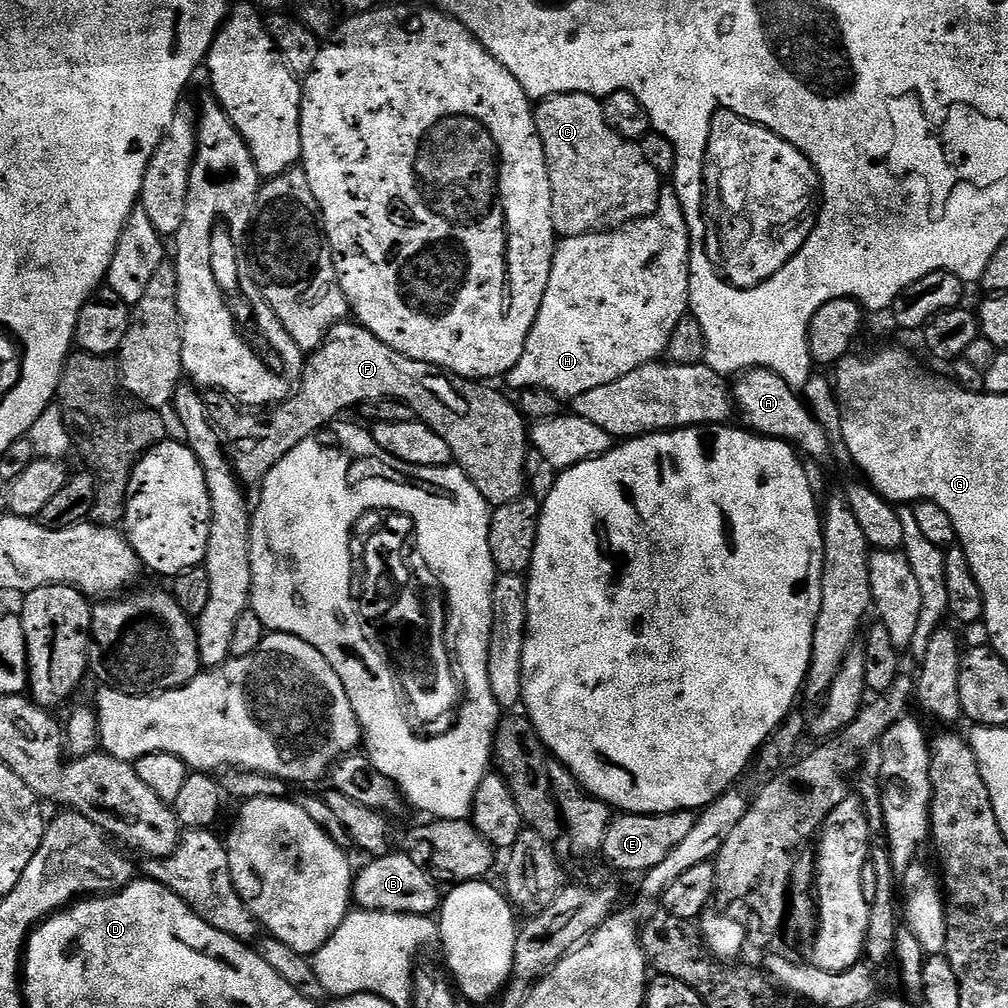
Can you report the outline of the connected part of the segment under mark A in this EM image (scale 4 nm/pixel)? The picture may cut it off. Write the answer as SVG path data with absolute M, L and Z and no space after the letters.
M750 368L736 382L734 408L751 431L761 436L772 436L776 440L787 440L789 444L798 446L804 456L812 456L821 462L829 459L831 446L826 431L812 416L807 403L801 397L800 400L796 397L799 396L797 389L791 388L768 368Z

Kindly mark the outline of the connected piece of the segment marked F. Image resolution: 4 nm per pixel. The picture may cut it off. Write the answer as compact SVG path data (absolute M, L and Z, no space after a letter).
M345 322L334 325L328 331L328 337L322 342L320 349L305 359L304 371L300 374L300 383L296 385L296 391L287 400L275 405L271 411L264 414L269 416L249 414L232 397L215 390L205 391L203 398L208 411L208 420L222 437L223 443L231 449L232 469L245 485L259 485L263 482L270 474L270 470L274 470L274 466L278 466L278 462L282 462L282 458L286 458L286 454L290 454L290 450L294 450L298 442L306 442L308 436L315 436L321 430L327 429L333 421L340 418L335 416L342 415L347 408L352 408L355 404L363 406L377 400L397 400L410 406L416 419L430 426L434 434L439 434L445 440L446 446L450 446L455 467L461 468L466 478L470 478L470 482L478 486L478 494L482 494L482 498L489 506L495 506L514 502L525 495L524 471L526 454L530 447L530 428L513 401L511 404L502 393L488 387L492 386L463 376L453 376L443 368L435 368L432 364L406 358L406 354L390 350L390 346L382 342L382 338L374 338L374 334L370 334L370 330L366 330L361 324Z

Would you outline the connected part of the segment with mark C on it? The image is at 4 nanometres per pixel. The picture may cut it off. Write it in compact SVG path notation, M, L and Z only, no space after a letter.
M558 94L557 96L549 96L547 100L539 101L535 105L534 111L536 113L536 129L542 138L542 146L546 154L546 166L550 174L552 217L554 218L554 230L557 237L581 236L587 232L603 232L613 226L629 224L631 220L641 220L642 217L656 212L656 208L660 204L662 177L658 174L658 170L654 170L654 166L650 166L650 162L646 162L646 158L642 154L637 141L622 138L622 134L614 134L614 130L610 130L610 126L606 122L603 103L597 97L587 96L586 94Z

